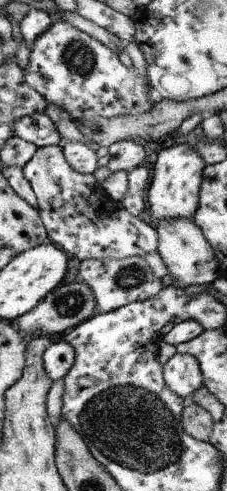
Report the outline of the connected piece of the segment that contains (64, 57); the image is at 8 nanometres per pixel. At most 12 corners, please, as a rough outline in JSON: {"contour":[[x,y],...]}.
{"contour":[[54,20],[23,71],[74,120],[140,115],[147,77]]}

